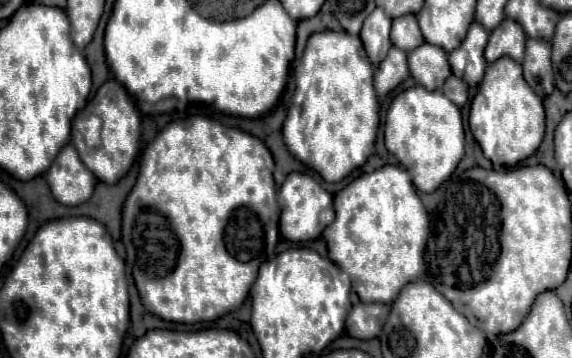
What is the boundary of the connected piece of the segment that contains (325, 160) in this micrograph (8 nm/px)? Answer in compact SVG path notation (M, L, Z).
M333 30L315 32L309 36L301 64L295 68L295 82L301 86L307 84L307 92L303 100L293 102L295 110L289 110L287 120L283 124L283 138L289 152L313 168L325 182L341 182L355 168L363 166L367 158L373 154L375 136L379 128L379 106L373 88L373 66L365 54L359 36L351 36Z

